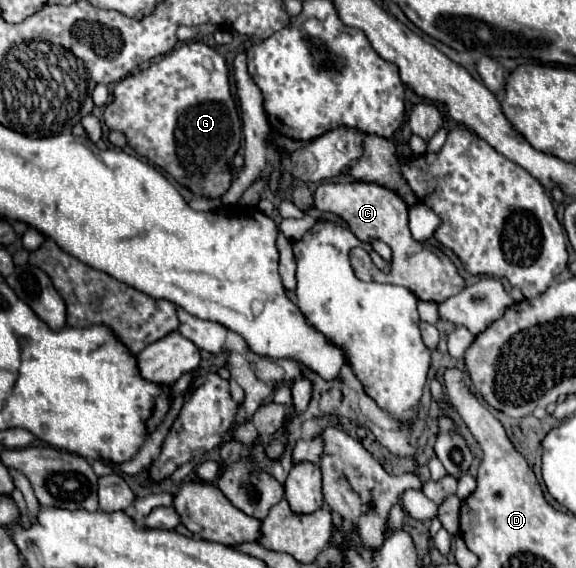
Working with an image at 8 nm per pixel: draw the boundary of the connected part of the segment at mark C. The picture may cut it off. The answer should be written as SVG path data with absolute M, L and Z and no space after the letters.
M361 181L339 183L339 185L327 183L327 185L317 187L315 207L319 211L329 211L329 213L339 215L349 225L351 233L357 239L361 239L365 243L367 243L367 239L379 239L391 247L393 261L391 261L389 273L377 273L377 267L371 261L353 261L353 269L355 269L357 277L361 277L363 281L403 285L411 293L415 293L421 301L435 301L435 303L445 301L447 297L459 293L465 287L463 277L457 273L455 265L447 257L443 257L443 259L437 257L435 253L431 253L429 249L425 249L419 241L415 241L411 237L409 227L407 227L407 205L403 203L403 199L397 193L393 193L381 185L361 183Z

